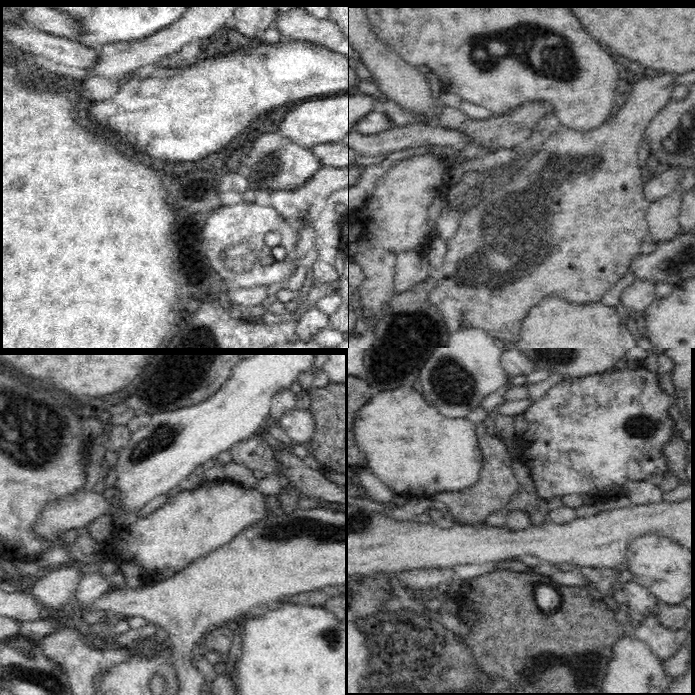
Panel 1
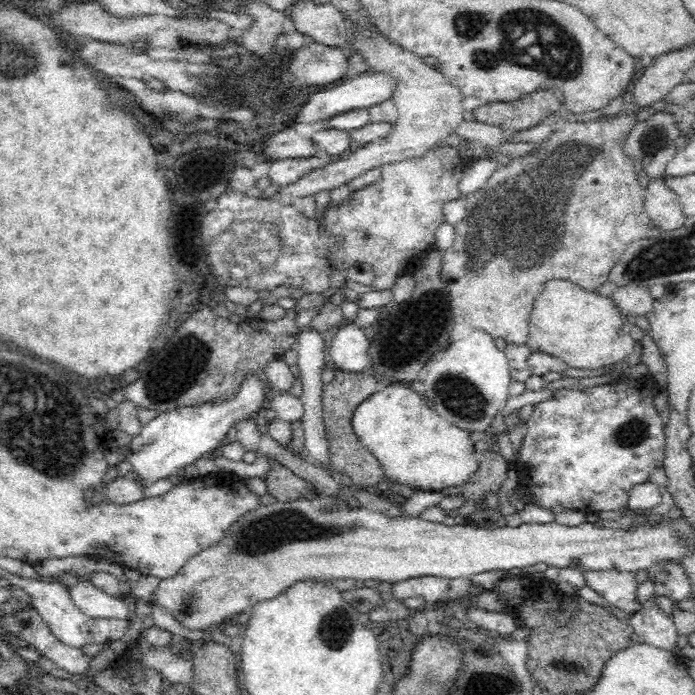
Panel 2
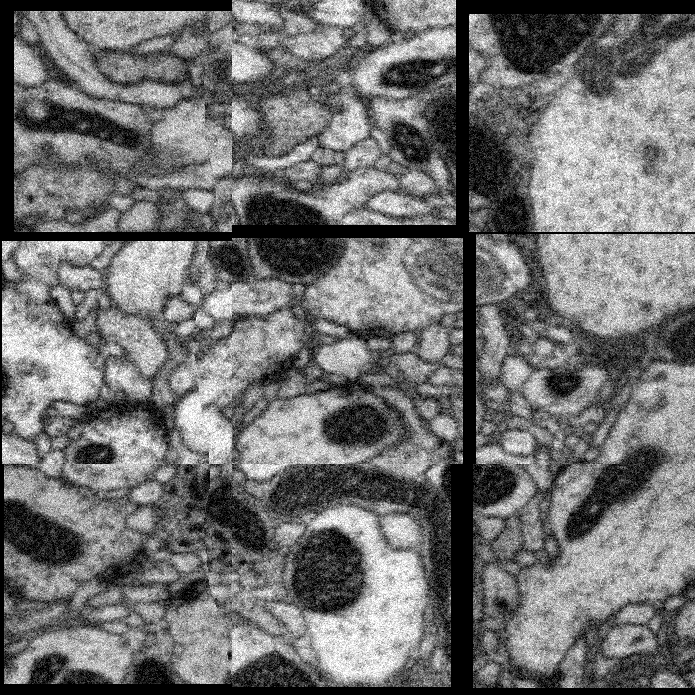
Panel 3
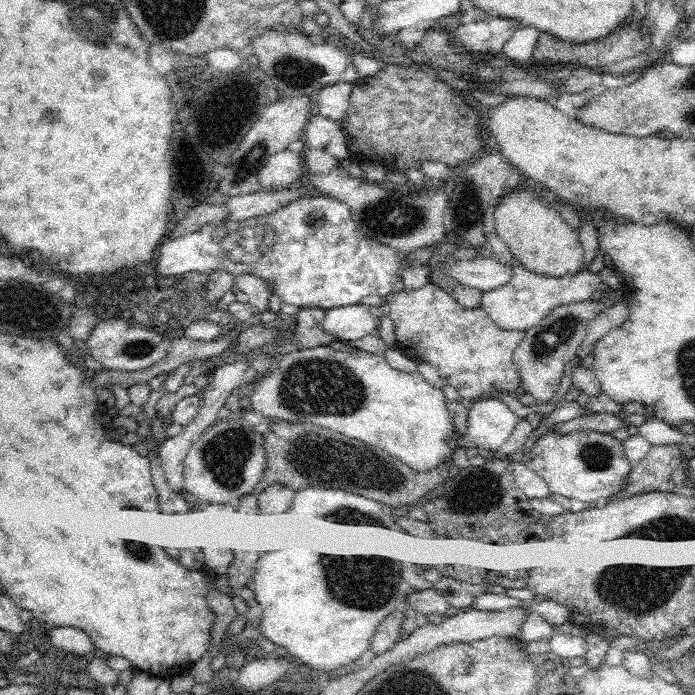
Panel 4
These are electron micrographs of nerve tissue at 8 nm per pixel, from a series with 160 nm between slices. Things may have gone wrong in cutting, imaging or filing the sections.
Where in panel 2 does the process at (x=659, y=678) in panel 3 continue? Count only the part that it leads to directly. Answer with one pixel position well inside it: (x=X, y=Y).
(x=53, y=600)

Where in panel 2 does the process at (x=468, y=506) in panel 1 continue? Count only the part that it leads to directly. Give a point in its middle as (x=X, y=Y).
(x=492, y=470)

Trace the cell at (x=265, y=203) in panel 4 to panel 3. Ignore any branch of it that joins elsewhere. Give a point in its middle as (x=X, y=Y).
(x=393, y=205)

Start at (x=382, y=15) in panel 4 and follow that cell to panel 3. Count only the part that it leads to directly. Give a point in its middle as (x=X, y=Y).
(x=265, y=14)

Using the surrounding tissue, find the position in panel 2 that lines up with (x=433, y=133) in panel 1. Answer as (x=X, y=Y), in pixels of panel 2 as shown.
(x=432, y=125)

